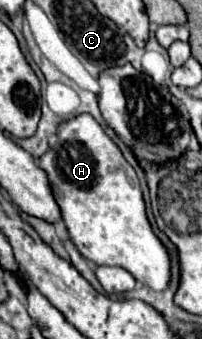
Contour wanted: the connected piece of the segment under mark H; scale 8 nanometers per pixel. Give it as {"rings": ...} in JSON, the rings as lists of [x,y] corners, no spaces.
{"rings":[[[88,113],[64,121],[58,139],[58,145],[48,149],[38,163],[48,175],[54,201],[80,255],[96,265],[122,267],[154,291],[166,289],[172,267],[170,255],[146,217],[140,181],[118,145]]]}

